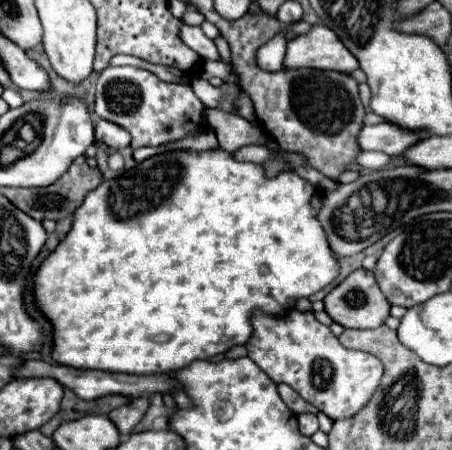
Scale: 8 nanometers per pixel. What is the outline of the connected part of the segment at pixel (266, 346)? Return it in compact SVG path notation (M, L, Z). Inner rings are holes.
M290 309L282 317L274 317L262 311L252 311L252 337L246 343L248 357L274 381L274 383L286 383L290 385L302 399L318 407L322 413L326 413L330 419L348 419L356 415L368 403L368 397L372 397L372 391L376 391L380 375L384 371L382 363L364 351L354 351L346 349L338 337L332 335L330 327L322 325L312 311L298 311Z

